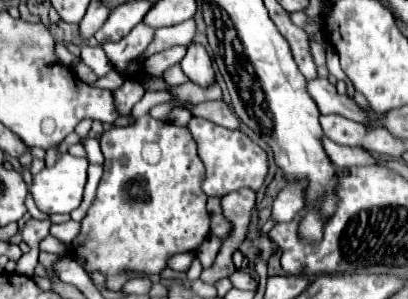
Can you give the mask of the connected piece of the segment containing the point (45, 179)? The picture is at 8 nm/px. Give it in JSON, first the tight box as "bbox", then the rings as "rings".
{"bbox":[31,154,87,214],"rings":[[[63,154],[53,168],[43,168],[31,184],[35,204],[45,214],[69,214],[83,202],[87,158]]]}

